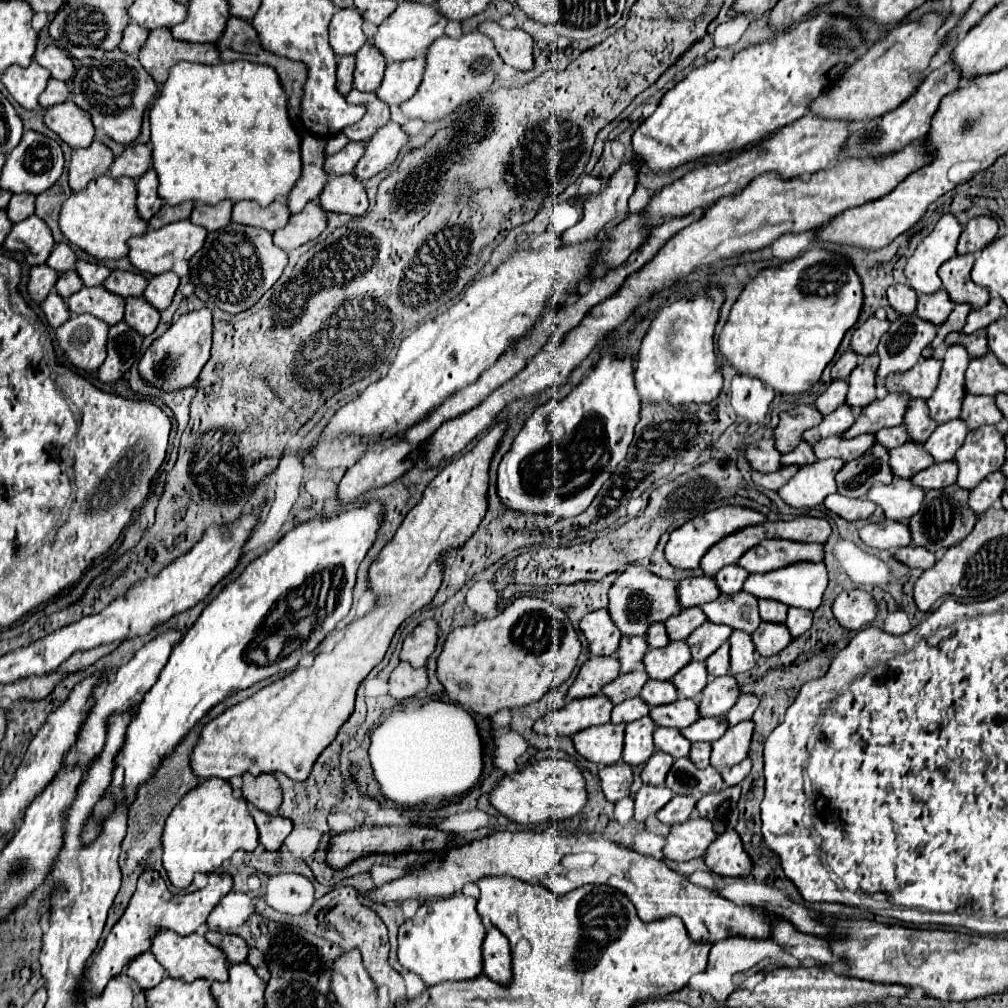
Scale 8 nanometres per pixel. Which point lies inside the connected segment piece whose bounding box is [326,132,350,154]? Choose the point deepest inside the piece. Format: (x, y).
(335, 143)

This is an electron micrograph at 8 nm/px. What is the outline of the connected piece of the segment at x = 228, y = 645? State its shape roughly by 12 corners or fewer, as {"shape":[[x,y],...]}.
{"shape":[[378,502],[292,528],[144,694],[80,840],[350,612]]}

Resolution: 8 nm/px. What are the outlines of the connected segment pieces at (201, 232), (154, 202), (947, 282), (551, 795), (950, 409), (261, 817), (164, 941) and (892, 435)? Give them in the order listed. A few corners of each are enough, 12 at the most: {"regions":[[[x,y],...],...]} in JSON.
{"regions":[[[190,220],[170,222],[128,240],[140,272],[172,270],[174,250],[192,258],[206,230]],[[156,172],[136,182],[138,212],[150,220],[164,200],[158,200]],[[956,254],[938,274],[954,302],[988,304],[988,288],[972,284],[974,254]],[[572,760],[504,776],[490,802],[518,824],[570,820],[588,802]],[[948,346],[928,398],[940,424],[960,416],[970,356]],[[252,808],[260,844],[280,846],[292,832],[292,820]],[[156,932],[168,976],[226,980],[228,960],[202,934]],[[904,424],[876,432],[876,442],[888,450],[904,444]]]}

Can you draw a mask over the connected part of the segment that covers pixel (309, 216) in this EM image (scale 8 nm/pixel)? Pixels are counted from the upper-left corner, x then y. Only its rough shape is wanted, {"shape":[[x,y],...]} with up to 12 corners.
{"shape":[[310,202],[274,232],[274,244],[290,252],[318,238],[328,212]]}

